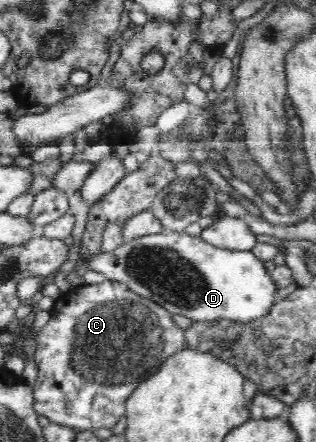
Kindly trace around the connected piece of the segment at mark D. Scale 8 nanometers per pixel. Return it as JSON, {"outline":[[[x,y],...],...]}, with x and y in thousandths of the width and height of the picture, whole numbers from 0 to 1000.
{"outline":[[[589,523],[484,532],[453,532],[446,538],[402,543],[364,568],[320,572],[294,584],[256,588],[250,600],[269,600],[288,613],[313,613],[342,631],[402,645],[440,670],[500,686],[513,699],[544,713],[579,713],[604,726],[731,722],[801,724],[839,715],[858,704],[870,683],[873,647],[851,613],[797,568],[728,568],[722,561],[677,559],[646,545],[639,534],[604,536]]]}

